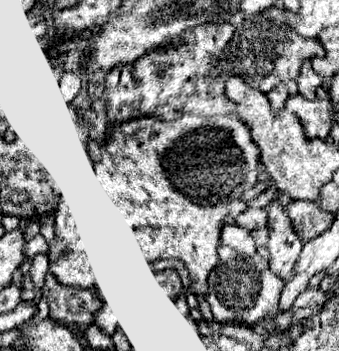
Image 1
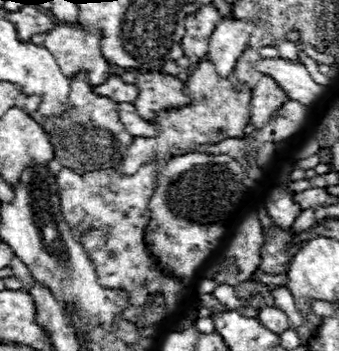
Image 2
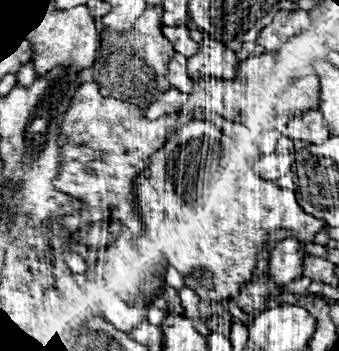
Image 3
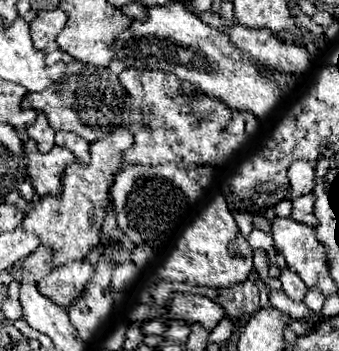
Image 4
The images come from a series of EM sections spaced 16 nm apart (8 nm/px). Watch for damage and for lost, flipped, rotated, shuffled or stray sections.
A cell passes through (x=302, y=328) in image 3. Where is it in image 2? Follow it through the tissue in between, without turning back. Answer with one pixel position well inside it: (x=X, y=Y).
(x=322, y=270)

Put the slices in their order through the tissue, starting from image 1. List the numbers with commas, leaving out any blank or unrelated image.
1, 4, 2, 3

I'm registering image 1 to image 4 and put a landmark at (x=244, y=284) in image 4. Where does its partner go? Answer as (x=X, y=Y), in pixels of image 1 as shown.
(x=64, y=289)

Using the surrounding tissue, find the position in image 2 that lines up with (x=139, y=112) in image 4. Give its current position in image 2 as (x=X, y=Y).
(x=99, y=184)

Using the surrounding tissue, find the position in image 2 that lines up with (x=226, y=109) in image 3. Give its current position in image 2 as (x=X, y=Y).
(x=204, y=135)

